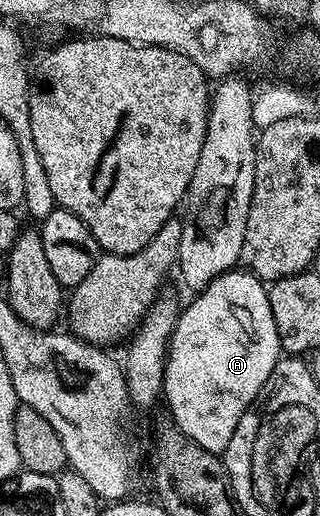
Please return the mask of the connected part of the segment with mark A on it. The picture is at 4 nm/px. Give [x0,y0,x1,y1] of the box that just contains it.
[163,269,282,453]

